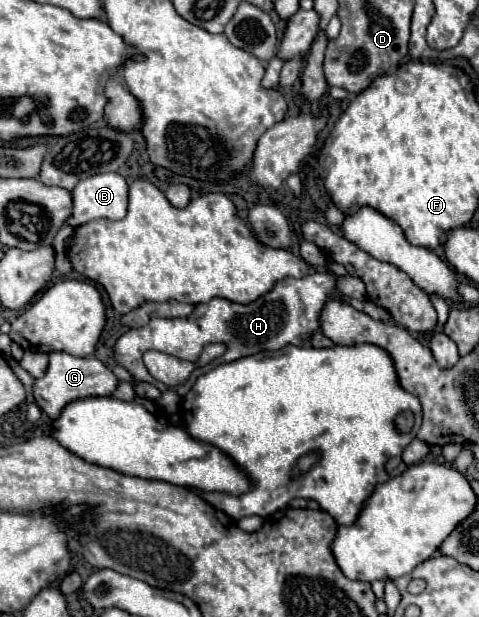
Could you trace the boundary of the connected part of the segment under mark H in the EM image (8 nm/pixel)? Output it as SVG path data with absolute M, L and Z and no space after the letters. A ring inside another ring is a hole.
M313 273L305 277L285 277L273 285L271 291L261 295L257 301L251 301L247 305L229 301L229 299L211 299L209 303L195 305L195 311L185 319L153 319L145 327L129 329L115 341L115 361L125 367L133 381L119 381L117 389L111 397L121 401L133 401L135 397L135 385L137 383L151 383L159 391L167 391L167 387L153 379L149 371L143 365L143 353L145 351L161 351L167 355L173 355L177 359L189 359L197 361L203 347L209 343L223 343L227 345L227 351L217 359L213 365L231 363L241 357L267 353L283 349L285 345L307 345L311 335L319 329L319 313L323 305L327 303L329 295L335 291L335 275L331 273Z

